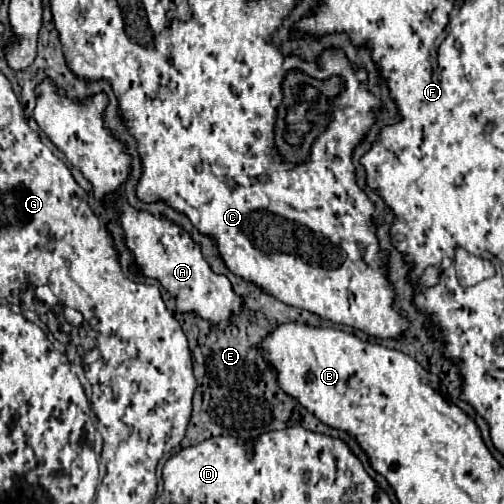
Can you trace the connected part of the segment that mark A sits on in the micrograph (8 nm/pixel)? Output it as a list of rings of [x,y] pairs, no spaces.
[[[121,200],[119,204],[119,222],[125,228],[125,242],[133,250],[141,272],[149,278],[159,280],[175,296],[179,312],[197,312],[201,318],[225,326],[227,316],[239,312],[241,308],[241,298],[237,298],[237,294],[233,292],[231,282],[225,276],[211,272],[197,244],[189,238],[185,230],[171,222],[159,220],[149,212],[137,212],[125,200]]]

